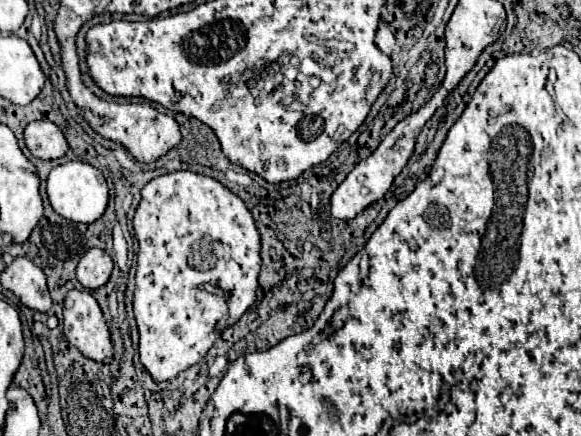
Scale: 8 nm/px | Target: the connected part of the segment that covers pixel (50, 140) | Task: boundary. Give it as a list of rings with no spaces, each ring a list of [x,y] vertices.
[[[49,120],[31,122],[25,128],[25,144],[31,150],[31,154],[41,160],[61,158],[69,150],[61,128]]]

